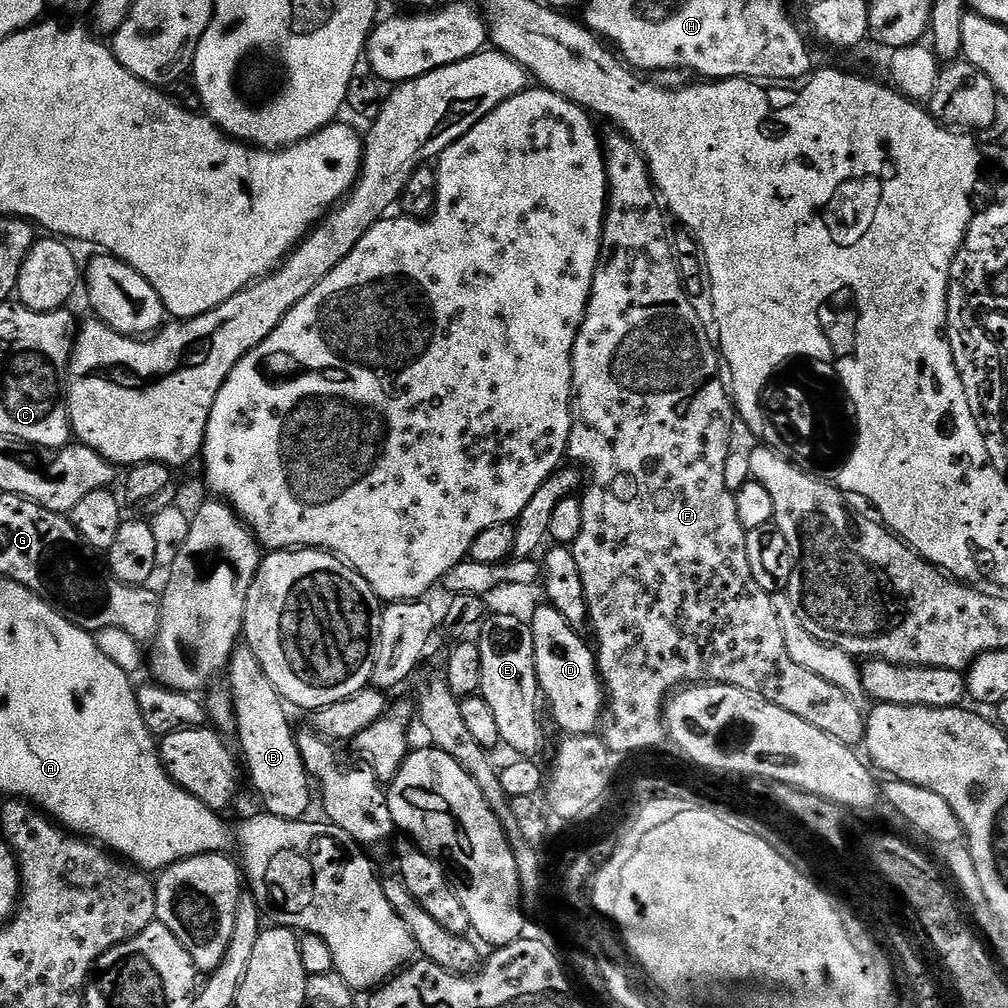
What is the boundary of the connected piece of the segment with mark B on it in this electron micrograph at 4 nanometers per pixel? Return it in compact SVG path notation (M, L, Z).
M238 646L232 652L226 669L227 680L226 688L232 694L232 705L236 711L234 736L235 739L240 739L238 752L242 757L247 779L248 776L252 779L252 784L264 803L263 811L269 816L287 820L305 819L309 815L308 807L312 804L312 796L314 800L314 784L302 762L302 754L296 741L297 729L292 728L286 701L280 697L266 670L262 670L258 654L254 654L250 647Z

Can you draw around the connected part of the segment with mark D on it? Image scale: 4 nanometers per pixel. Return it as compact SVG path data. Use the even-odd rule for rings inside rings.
M541 606L533 616L530 616L530 623L532 625L532 633L534 634L534 662L536 663L536 673L538 674L538 682L540 683L540 691L543 699L546 701L546 708L552 711L552 720L561 728L561 733L570 736L591 736L600 727L600 713L606 704L606 697L604 695L604 685L600 682L600 674L596 670L596 653L593 645L587 639L583 640L581 633L577 629L570 626L570 622L566 622L566 618L562 618L562 614L558 614L558 610Z

